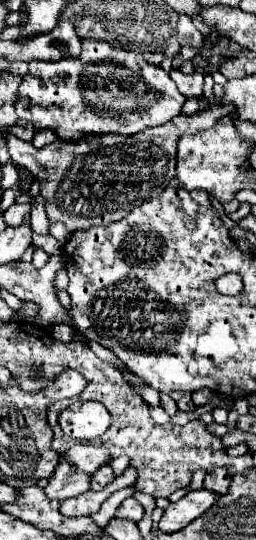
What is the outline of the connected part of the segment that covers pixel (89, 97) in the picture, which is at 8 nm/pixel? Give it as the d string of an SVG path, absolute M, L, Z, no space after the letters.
M82 40L82 54L78 58L66 58L60 60L58 64L30 64L30 72L22 78L22 88L18 88L18 100L16 100L16 114L22 120L32 122L38 130L40 128L50 128L58 134L60 140L80 140L84 134L122 134L122 136L132 136L144 128L152 128L152 126L160 126L166 124L168 120L172 120L174 116L180 114L182 106L184 106L186 98L184 94L180 94L176 90L176 84L172 82L172 78L168 76L166 70L162 70L160 66L154 66L150 62L146 62L141 54L135 54L132 51L124 50L122 48L110 48L106 42L92 42L92 40Z

